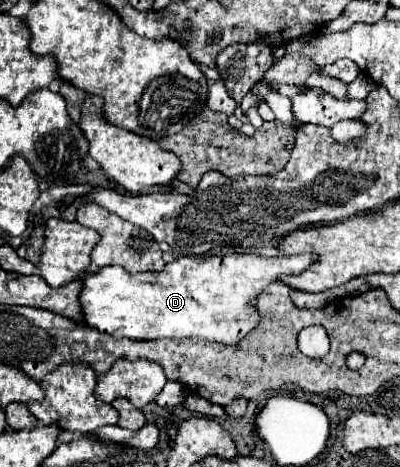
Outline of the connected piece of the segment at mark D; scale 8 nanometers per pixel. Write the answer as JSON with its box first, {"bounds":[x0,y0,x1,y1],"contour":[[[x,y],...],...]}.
{"bounds":[79,253,319,343],"contour":[[[227,253],[227,255],[201,255],[201,257],[177,257],[165,265],[163,271],[143,271],[131,275],[127,269],[113,265],[101,267],[95,275],[83,277],[83,291],[79,301],[83,305],[85,323],[101,333],[113,337],[129,337],[137,341],[153,339],[195,339],[217,343],[239,343],[259,325],[259,309],[253,303],[267,285],[277,283],[281,275],[299,275],[319,259],[315,253],[289,255],[289,257],[261,257],[253,253]]]}

